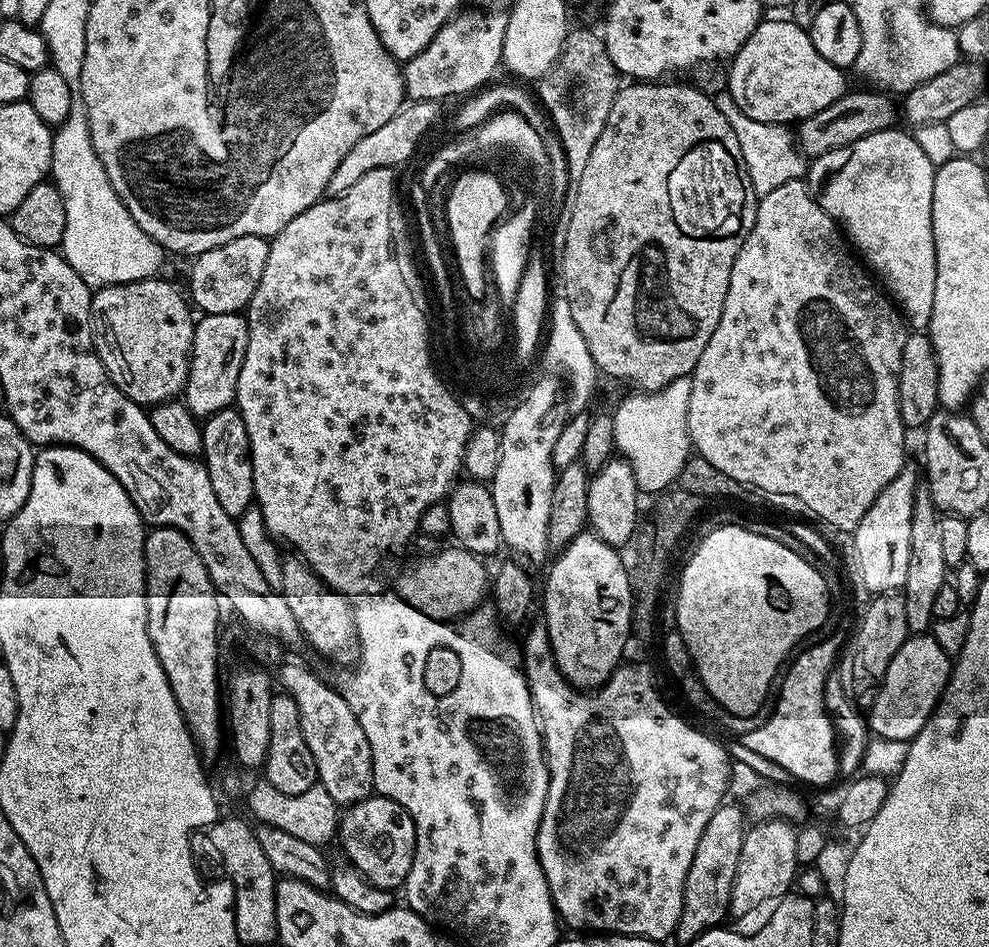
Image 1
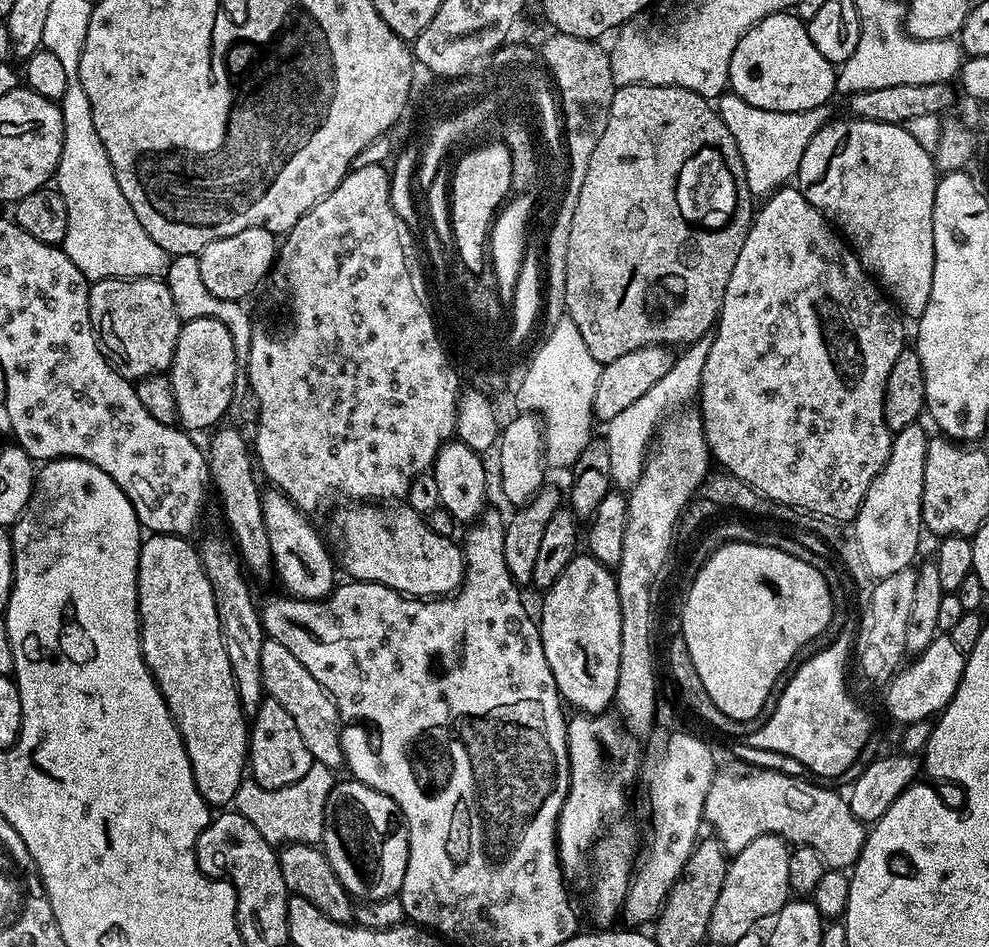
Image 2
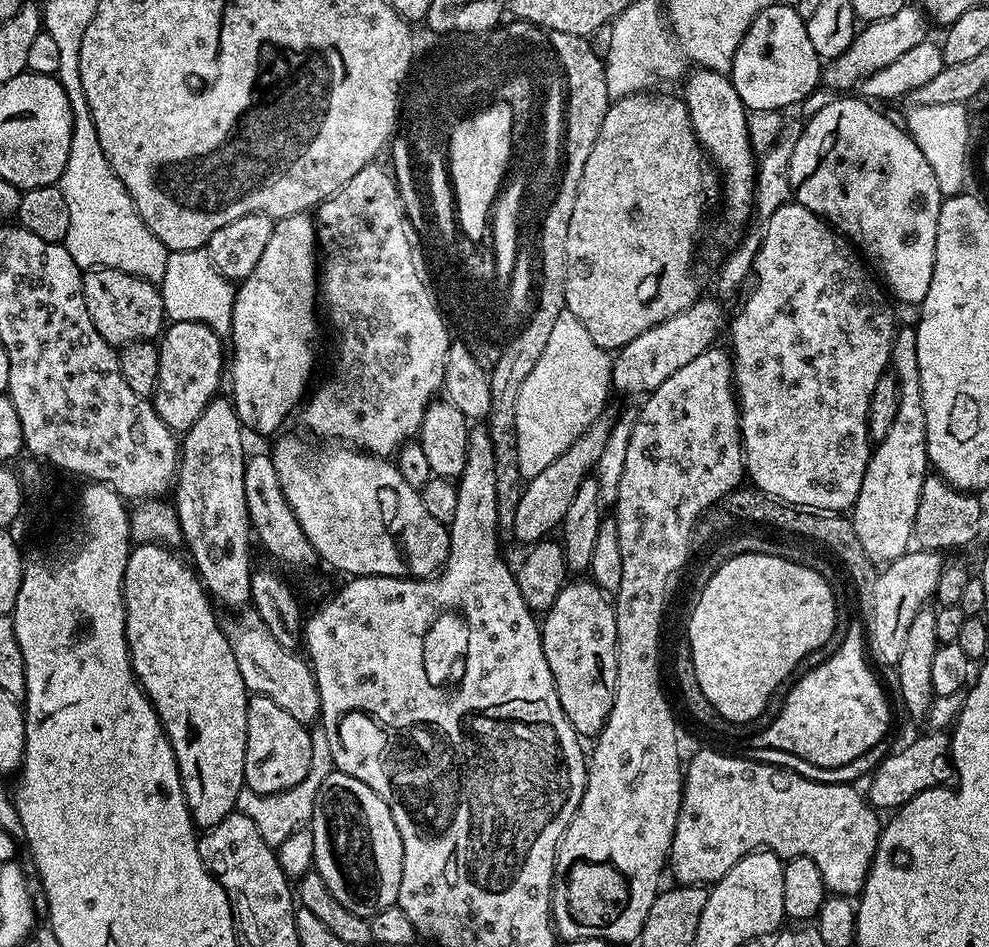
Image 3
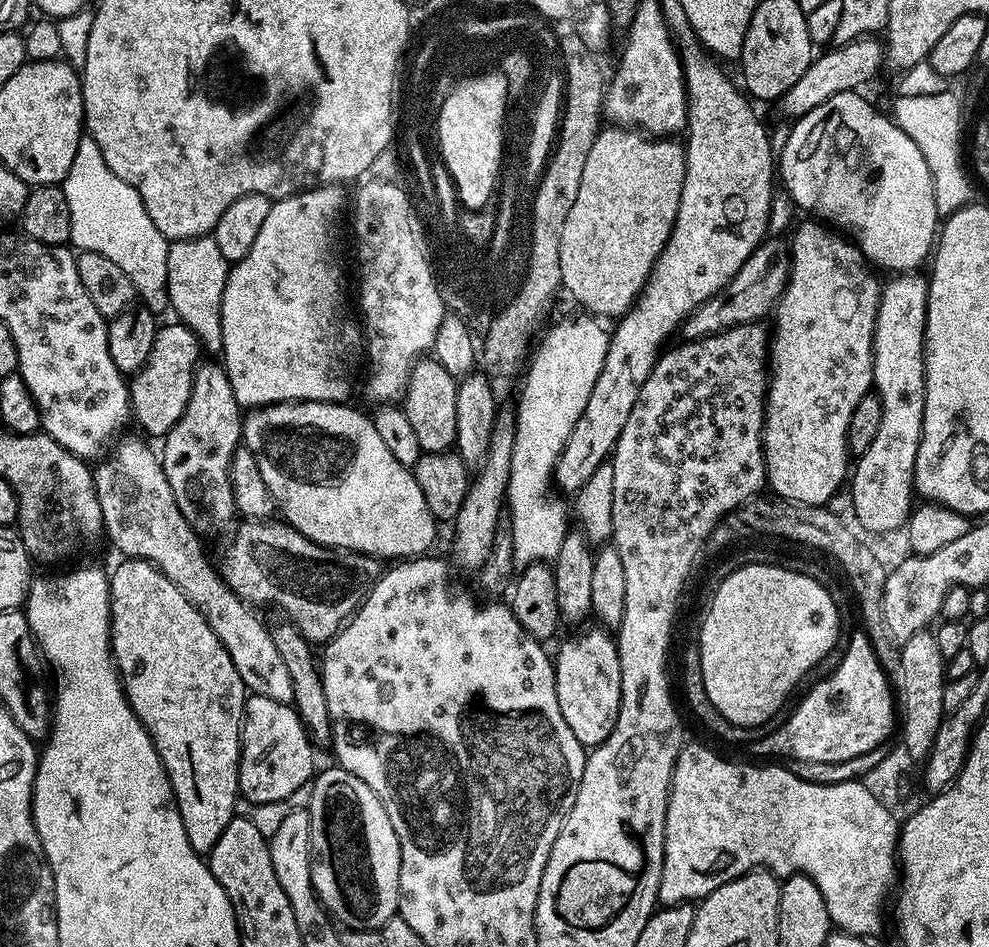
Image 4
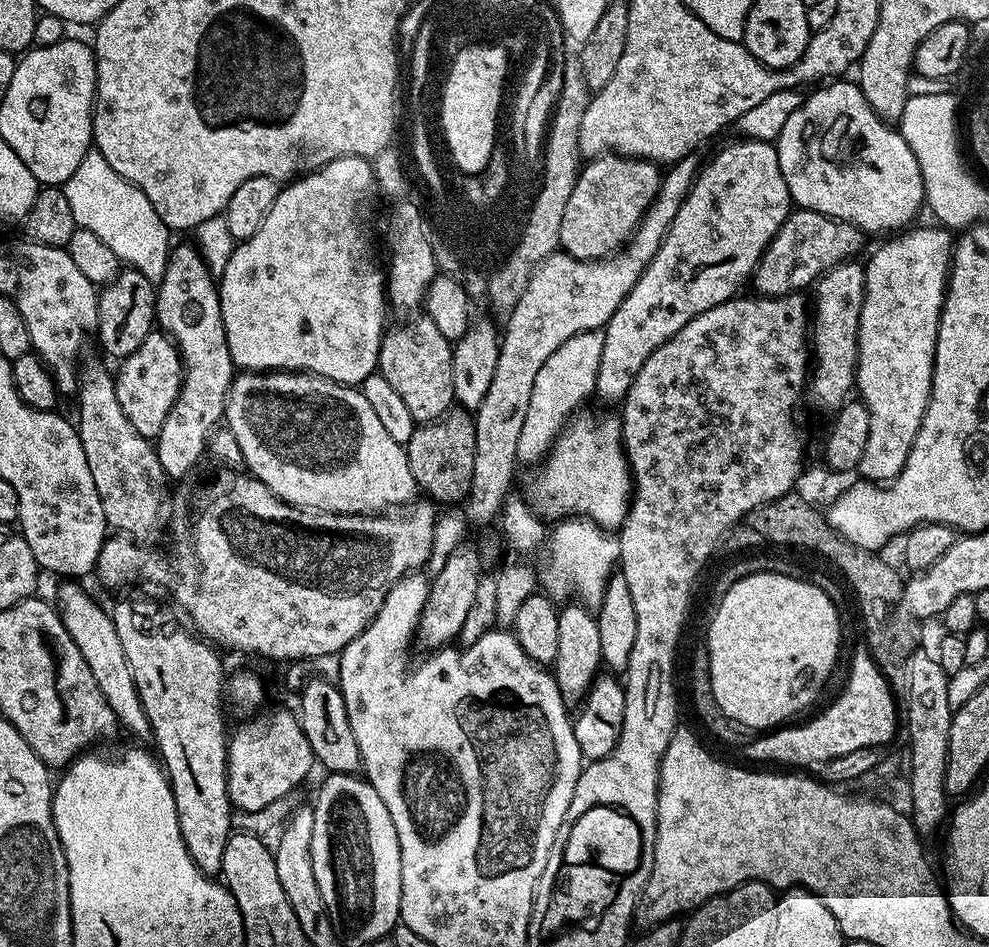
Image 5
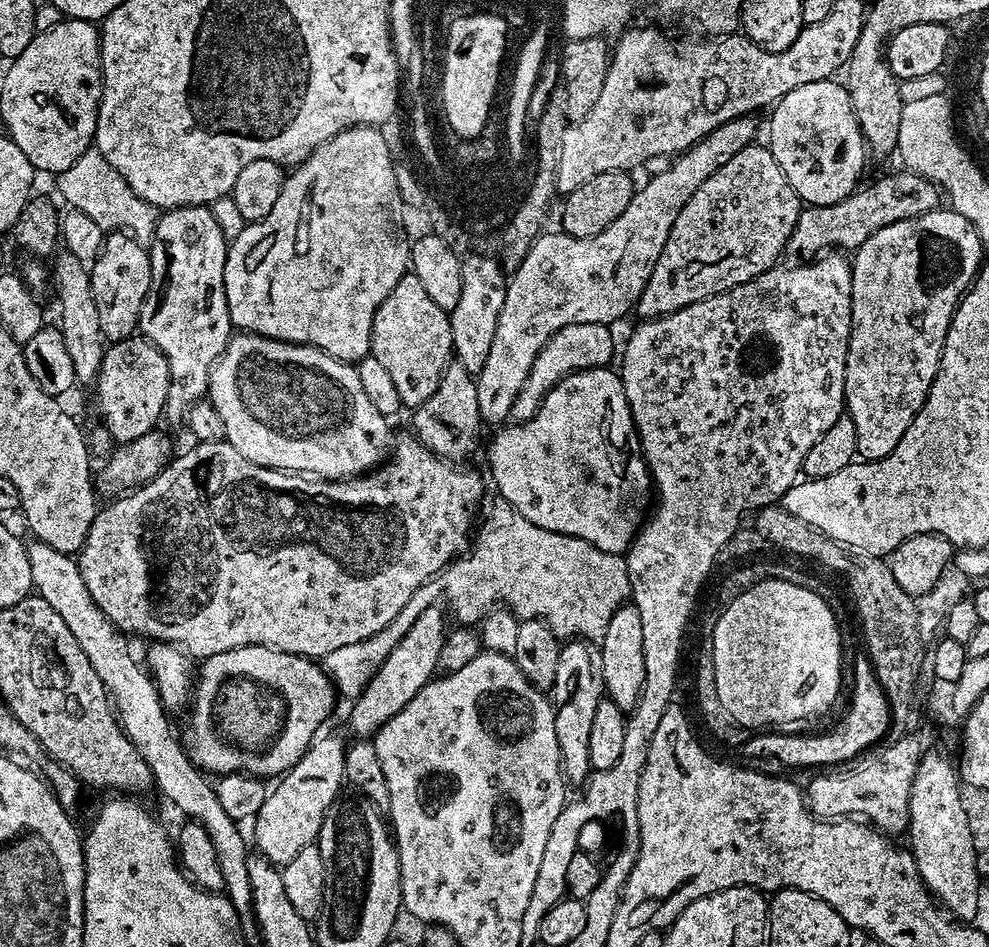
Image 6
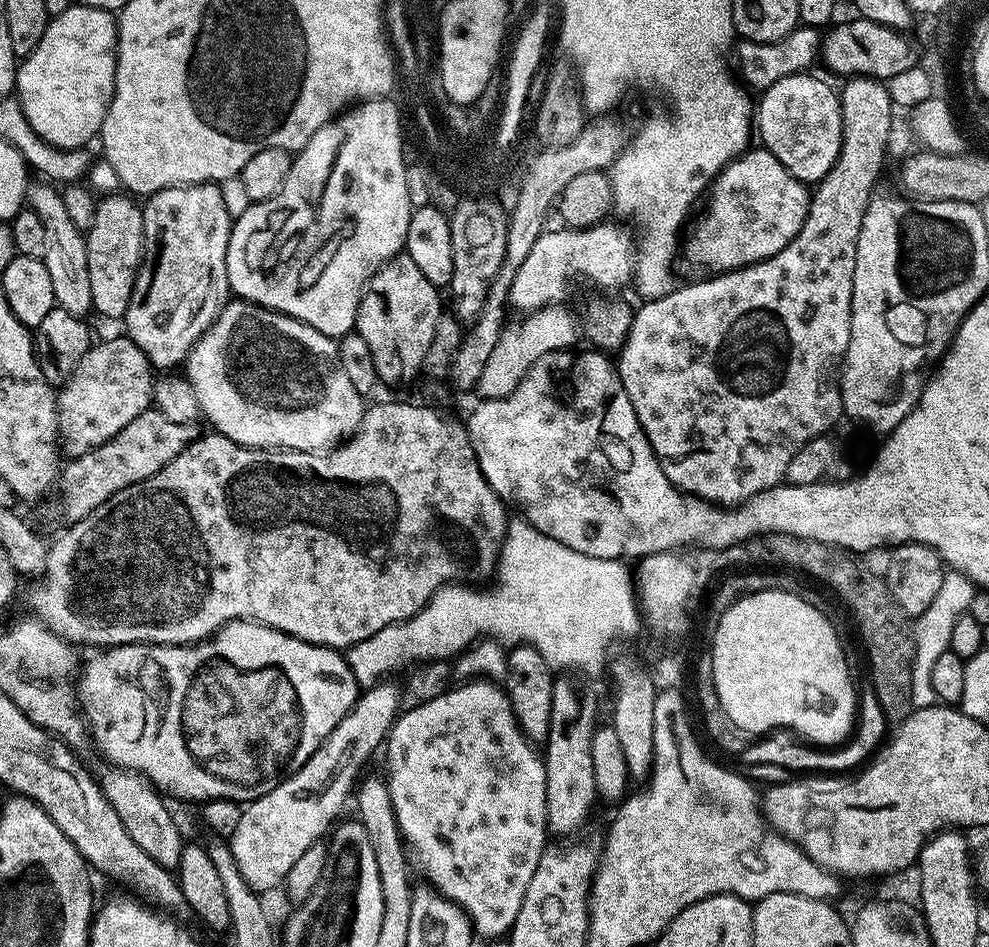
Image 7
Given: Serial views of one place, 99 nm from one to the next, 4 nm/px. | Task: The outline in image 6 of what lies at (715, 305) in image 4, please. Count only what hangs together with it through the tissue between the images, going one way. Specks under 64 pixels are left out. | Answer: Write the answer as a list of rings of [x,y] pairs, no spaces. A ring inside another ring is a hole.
[[[892,172],[889,176],[874,181],[873,184],[866,184],[857,187],[852,195],[837,204],[801,207],[798,222],[788,239],[787,255],[796,256],[792,258],[804,258],[809,254],[823,253],[833,246],[855,250],[862,246],[862,242],[866,242],[866,238],[870,238],[870,234],[877,232],[882,226],[918,214],[926,214],[941,207],[942,204],[941,189],[924,174],[919,176],[916,172]]]

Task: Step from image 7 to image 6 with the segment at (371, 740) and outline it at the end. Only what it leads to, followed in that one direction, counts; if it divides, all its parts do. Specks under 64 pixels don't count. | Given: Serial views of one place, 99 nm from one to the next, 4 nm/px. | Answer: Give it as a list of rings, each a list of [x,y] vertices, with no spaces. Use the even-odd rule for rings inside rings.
[[[425,606],[418,618],[414,618],[410,630],[406,630],[404,637],[396,643],[394,650],[390,650],[390,654],[382,661],[380,667],[369,675],[372,677],[369,678],[368,685],[353,702],[352,713],[348,716],[357,737],[368,738],[379,732],[387,720],[401,712],[424,689],[428,681],[437,675],[438,654],[442,654],[446,635],[446,612],[443,607],[440,608]],[[323,736],[313,739],[300,761],[275,781],[276,789],[273,787],[269,791],[268,797],[262,802],[262,810],[258,810],[254,818],[255,851],[271,864],[289,864],[294,854],[319,837],[328,807],[335,804],[341,795],[340,787],[345,787],[346,744],[336,736]]]

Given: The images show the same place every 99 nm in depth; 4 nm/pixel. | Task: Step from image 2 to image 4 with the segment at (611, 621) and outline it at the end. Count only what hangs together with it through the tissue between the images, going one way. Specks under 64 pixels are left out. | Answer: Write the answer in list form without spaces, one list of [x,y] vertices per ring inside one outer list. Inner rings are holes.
[[[595,627],[578,633],[554,652],[558,710],[562,710],[574,738],[588,750],[610,738],[622,698],[622,670],[615,639],[603,627]]]

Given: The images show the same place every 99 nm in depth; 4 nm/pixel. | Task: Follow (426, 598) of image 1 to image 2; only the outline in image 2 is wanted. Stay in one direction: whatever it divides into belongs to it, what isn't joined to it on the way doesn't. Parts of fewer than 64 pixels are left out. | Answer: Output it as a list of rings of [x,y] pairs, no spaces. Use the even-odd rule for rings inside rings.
[[[400,506],[348,507],[352,508],[338,509],[336,517],[329,522],[327,539],[338,553],[339,567],[341,569],[344,567],[352,575],[349,577],[353,581],[384,584],[395,592],[402,592],[406,596],[417,598],[447,596],[460,587],[464,580],[464,553],[461,545],[451,536],[432,533],[425,517],[418,515],[415,510],[407,506],[401,506],[401,508],[396,508]]]

